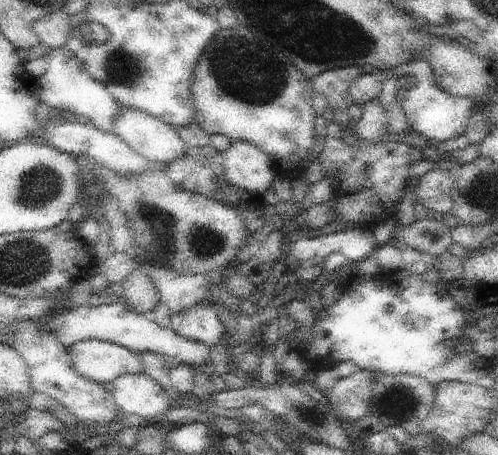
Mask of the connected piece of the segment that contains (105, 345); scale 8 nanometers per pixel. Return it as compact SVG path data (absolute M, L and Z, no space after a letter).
M86 339L73 344L68 350L74 370L81 377L101 385L114 382L123 374L143 372L138 353L108 341Z

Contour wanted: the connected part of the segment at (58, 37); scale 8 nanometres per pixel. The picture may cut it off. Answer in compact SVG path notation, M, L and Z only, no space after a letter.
M60 9L37 18L33 22L33 31L39 36L42 44L55 49L67 44L69 20L67 11Z

